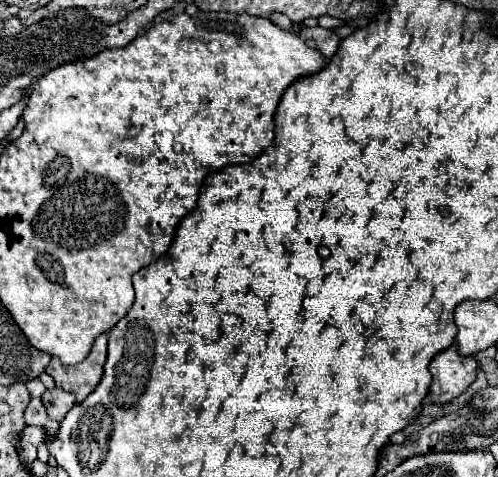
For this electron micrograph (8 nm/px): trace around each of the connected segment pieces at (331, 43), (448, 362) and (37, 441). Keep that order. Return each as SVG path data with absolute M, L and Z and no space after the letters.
M301 27L299 37L301 37L303 41L315 39L317 49L319 49L327 59L331 59L331 57L335 55L335 51L337 51L337 47L339 47L339 43L341 43L341 37L339 37L337 33L333 33L331 29L323 29L323 27Z
M449 347L433 357L429 371L433 377L429 399L437 405L443 405L459 397L475 381L477 361L475 357L459 355L455 347Z
M27 425L27 427L23 429L21 439L23 439L23 441L29 441L29 443L35 445L36 447L43 443L43 441L47 441L45 431L43 431L41 427L31 427L31 425Z

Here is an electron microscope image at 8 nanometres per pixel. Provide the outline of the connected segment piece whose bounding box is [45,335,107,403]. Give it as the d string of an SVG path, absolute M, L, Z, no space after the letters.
M99 335L95 339L95 345L91 353L73 367L61 365L57 357L51 357L51 363L47 365L47 373L55 379L55 385L59 385L65 391L71 391L77 397L77 403L81 403L99 383L103 375L103 365L107 359L107 335Z

